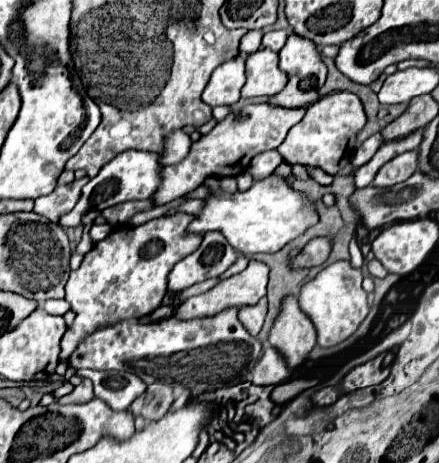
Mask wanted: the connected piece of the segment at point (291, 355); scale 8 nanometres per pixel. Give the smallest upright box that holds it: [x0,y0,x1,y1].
[268,296,316,372]

